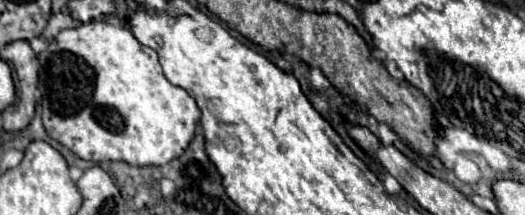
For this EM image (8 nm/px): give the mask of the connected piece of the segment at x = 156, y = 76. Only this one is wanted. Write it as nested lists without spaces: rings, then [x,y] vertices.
[[[99,20],[61,30],[49,42],[47,50],[39,54],[39,64],[43,126],[53,140],[83,160],[119,160],[131,166],[165,166],[173,158],[179,158],[195,136],[201,118],[197,102],[183,88],[173,86],[165,78],[157,52],[143,46],[123,24]]]

